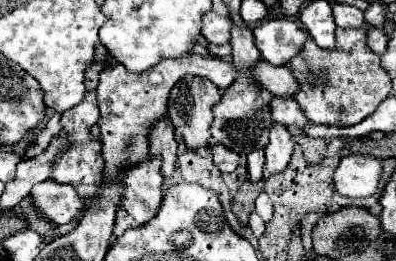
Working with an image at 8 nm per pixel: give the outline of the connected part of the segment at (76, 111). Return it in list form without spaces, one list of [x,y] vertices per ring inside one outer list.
[[[92,64],[90,68],[86,68],[86,94],[84,94],[84,100],[80,104],[76,104],[74,108],[62,112],[62,126],[64,126],[64,132],[70,136],[70,150],[64,152],[62,156],[56,158],[56,164],[54,164],[54,170],[52,170],[52,178],[58,180],[58,182],[70,182],[76,186],[78,194],[86,200],[86,204],[90,204],[90,200],[98,194],[98,186],[102,184],[102,168],[104,168],[104,162],[102,162],[102,154],[100,154],[100,140],[94,140],[90,136],[90,128],[96,124],[98,120],[98,102],[96,102],[96,84],[98,84],[98,74],[102,72],[104,66],[96,66]]]

